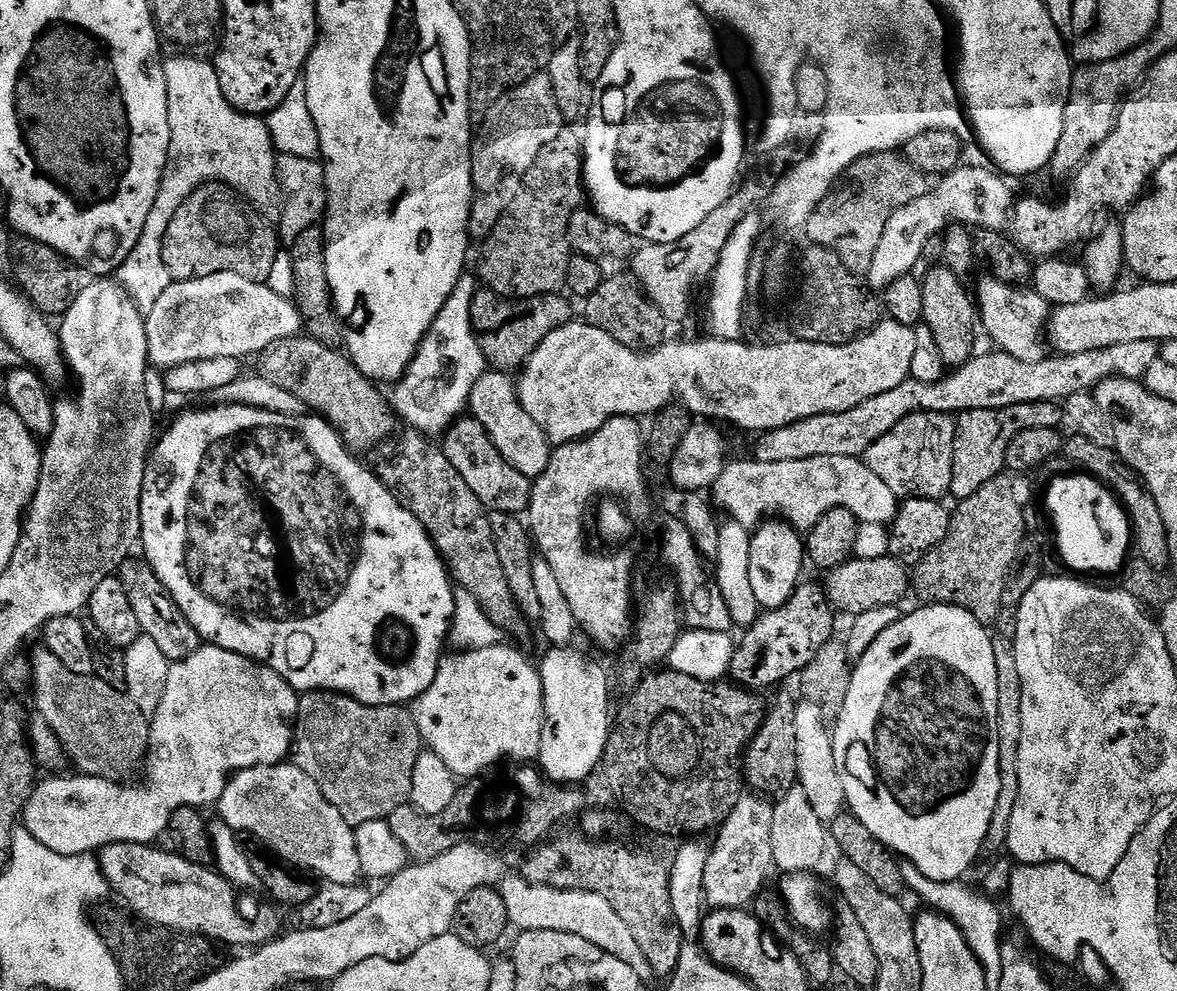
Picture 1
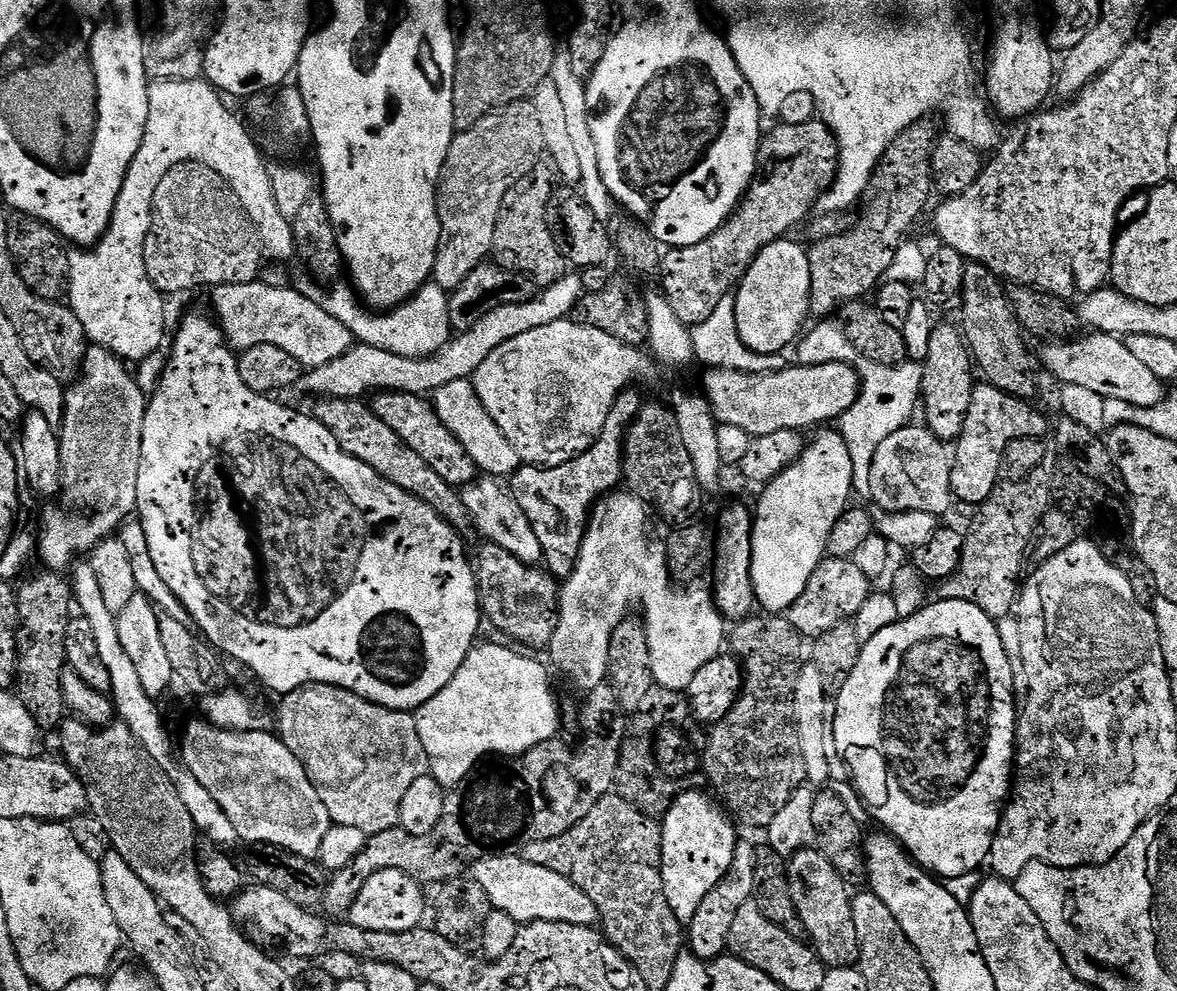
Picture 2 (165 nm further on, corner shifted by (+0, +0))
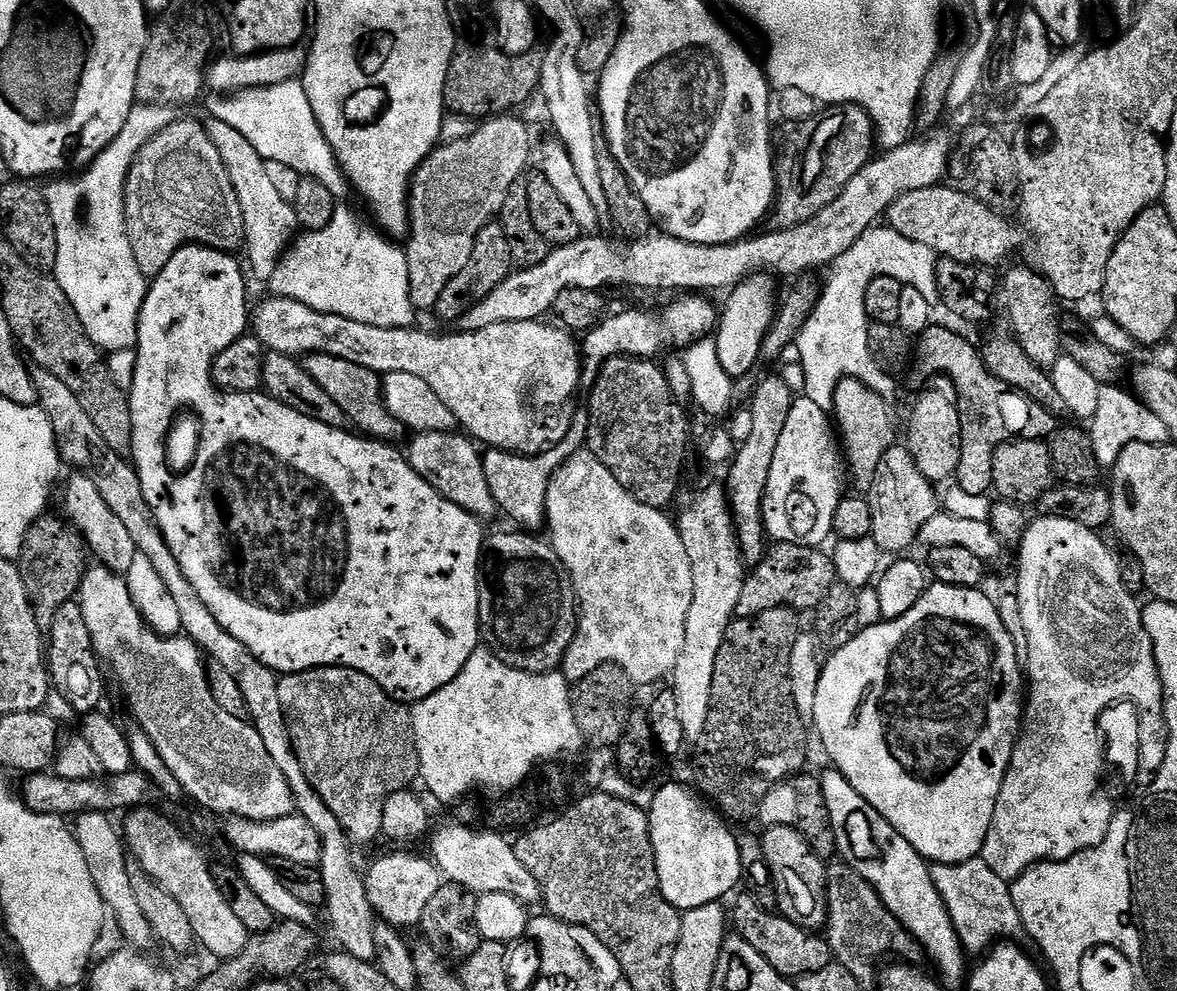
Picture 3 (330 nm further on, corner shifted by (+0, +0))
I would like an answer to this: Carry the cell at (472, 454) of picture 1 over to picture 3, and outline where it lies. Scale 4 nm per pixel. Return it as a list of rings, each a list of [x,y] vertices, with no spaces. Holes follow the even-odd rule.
[[[309,352],[302,363],[306,374],[310,374],[310,378],[314,378],[314,382],[318,382],[318,386],[322,386],[322,390],[326,390],[326,394],[330,394],[338,406],[342,406],[342,414],[346,414],[353,425],[356,423],[355,427],[361,433],[385,442],[396,442],[400,435],[405,435],[404,425],[388,413],[384,404],[381,373],[366,370],[366,366],[358,366],[358,362],[346,362],[346,358],[341,356],[321,352]]]

